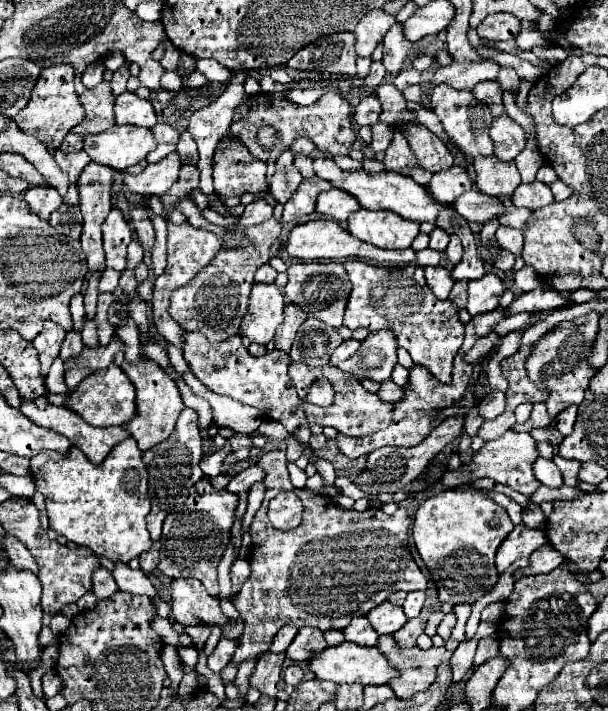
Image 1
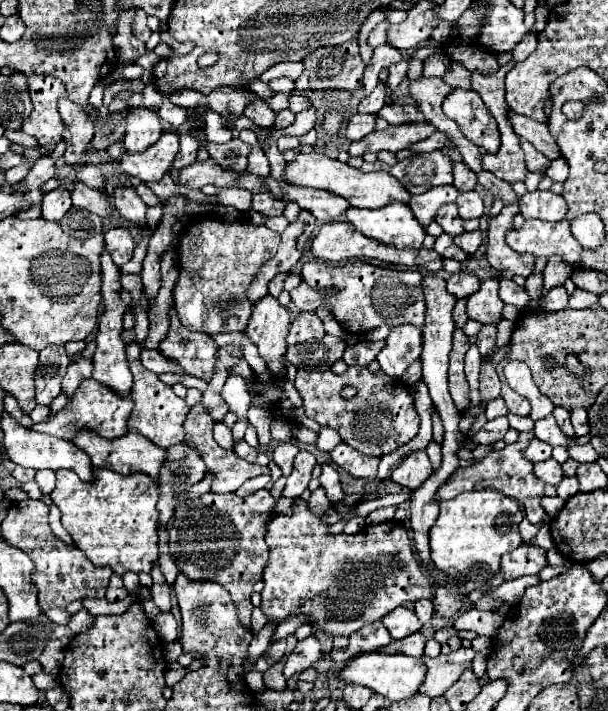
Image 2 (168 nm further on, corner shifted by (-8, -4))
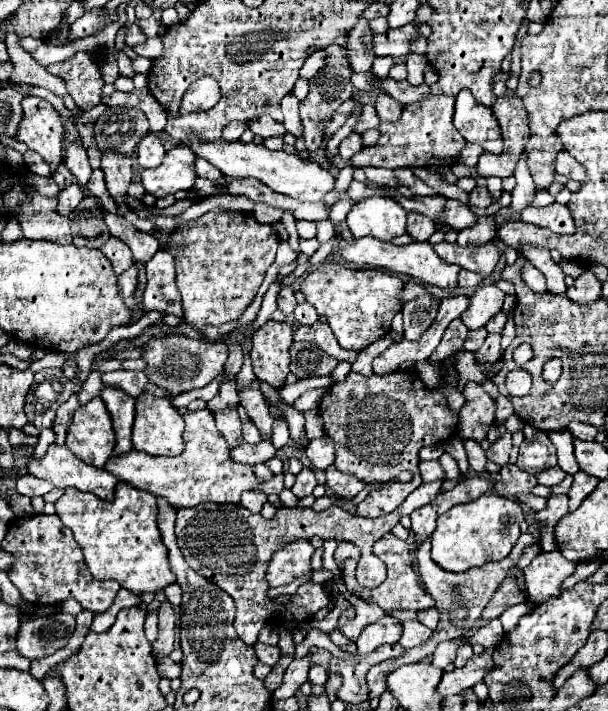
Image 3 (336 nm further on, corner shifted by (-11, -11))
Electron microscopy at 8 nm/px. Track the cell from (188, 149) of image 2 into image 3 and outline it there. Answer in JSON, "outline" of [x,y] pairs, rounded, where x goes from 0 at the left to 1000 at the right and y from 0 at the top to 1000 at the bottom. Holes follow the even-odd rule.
{"outline":[[[324,222],[324,225],[321,225],[321,239],[324,239],[324,248],[344,250],[344,253],[357,253],[357,250],[367,248],[350,231],[344,231],[344,228],[334,225],[334,222]]]}

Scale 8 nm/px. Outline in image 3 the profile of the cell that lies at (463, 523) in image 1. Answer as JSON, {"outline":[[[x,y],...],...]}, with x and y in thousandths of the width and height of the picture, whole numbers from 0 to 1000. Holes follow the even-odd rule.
{"outline":[[[794,695],[785,703],[745,712],[738,720],[722,726],[719,743],[709,751],[709,785],[738,805],[768,805],[798,790],[821,790],[847,768],[857,751],[854,737],[860,731],[863,726],[854,706],[817,695]]]}

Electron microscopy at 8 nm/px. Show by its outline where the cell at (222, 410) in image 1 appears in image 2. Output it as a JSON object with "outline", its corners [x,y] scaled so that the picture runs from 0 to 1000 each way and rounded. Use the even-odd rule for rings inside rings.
{"outline":[[[234,491],[230,505],[234,505],[234,513],[243,516],[243,522],[250,522],[250,525],[257,525],[257,527],[263,527],[263,525],[276,525],[276,522],[283,522],[283,525],[299,525],[296,516],[289,513],[289,508],[273,505],[263,494]]]}

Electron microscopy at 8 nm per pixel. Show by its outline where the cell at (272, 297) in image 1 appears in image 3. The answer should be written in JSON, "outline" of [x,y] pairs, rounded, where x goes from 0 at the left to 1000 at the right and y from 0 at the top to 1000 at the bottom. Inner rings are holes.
{"outline":[[[436,453],[416,470],[413,506],[419,529],[452,546],[465,543],[475,526],[475,489],[482,484],[482,467],[472,453]]]}

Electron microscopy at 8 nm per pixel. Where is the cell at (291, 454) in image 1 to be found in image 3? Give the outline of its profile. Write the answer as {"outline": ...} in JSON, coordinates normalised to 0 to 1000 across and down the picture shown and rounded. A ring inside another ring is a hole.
{"outline":[[[498,658],[492,667],[488,667],[488,675],[479,686],[479,692],[488,698],[488,700],[502,700],[515,692],[515,686],[521,684],[521,672],[518,672],[518,664],[512,658]]]}

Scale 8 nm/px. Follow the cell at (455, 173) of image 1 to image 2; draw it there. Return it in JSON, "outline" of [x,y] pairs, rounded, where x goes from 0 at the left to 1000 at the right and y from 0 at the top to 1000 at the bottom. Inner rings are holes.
{"outline":[[[724,260],[724,263],[704,266],[694,274],[681,274],[678,283],[671,286],[671,291],[678,294],[678,300],[684,302],[691,316],[704,319],[707,311],[714,311],[717,294],[730,286],[747,286],[753,274],[757,274],[757,269],[747,260]]]}

